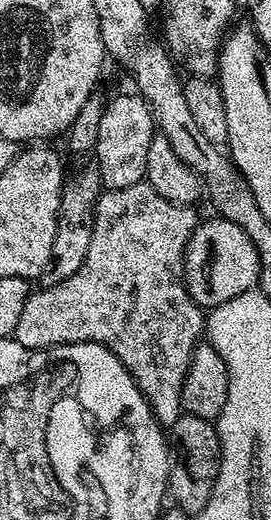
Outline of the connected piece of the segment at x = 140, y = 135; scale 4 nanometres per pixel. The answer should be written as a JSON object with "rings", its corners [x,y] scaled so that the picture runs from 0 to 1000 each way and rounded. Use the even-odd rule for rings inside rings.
{"rings":[[[483,179],[406,188],[373,221],[373,252],[358,252],[343,308],[354,310],[347,315],[362,323],[384,365],[491,360],[491,352],[531,346],[539,337],[550,275],[579,260],[579,242],[531,188]]]}

